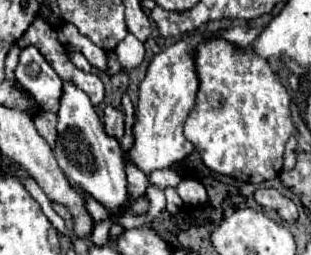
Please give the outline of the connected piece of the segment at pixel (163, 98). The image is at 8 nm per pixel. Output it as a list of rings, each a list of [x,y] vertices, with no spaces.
[[[232,27],[220,31],[220,35],[214,37],[214,33],[202,33],[202,35],[192,35],[182,41],[176,41],[162,53],[158,53],[146,73],[146,79],[140,85],[140,101],[136,107],[136,125],[134,125],[134,135],[136,143],[130,151],[130,159],[146,173],[150,175],[156,169],[168,169],[176,161],[182,161],[188,157],[194,147],[192,143],[184,137],[184,121],[190,115],[192,107],[196,105],[196,93],[198,93],[198,75],[196,75],[196,63],[194,63],[194,53],[196,47],[204,41],[210,39],[224,39],[232,43],[238,49],[248,49],[252,41],[258,37],[256,29],[250,27]]]

